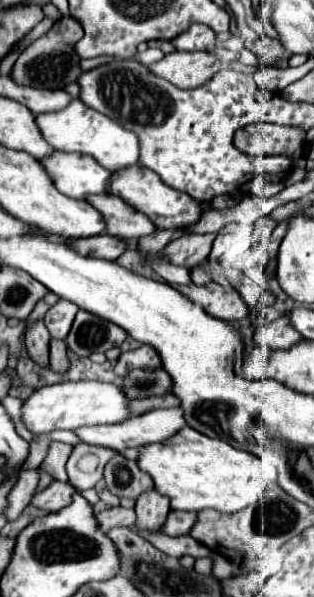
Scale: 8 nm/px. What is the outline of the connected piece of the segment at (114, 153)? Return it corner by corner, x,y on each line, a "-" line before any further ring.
74,98
72,104
68,104
68,108
62,108
60,112
44,112
44,114
36,116
36,122
38,122
38,128
44,136
44,140
48,140
48,144
52,144
52,148
62,150
62,152
88,154
102,168
108,168
110,172
116,172
120,168
140,162
140,148
138,148
136,134
122,128
112,118
88,108
78,98

